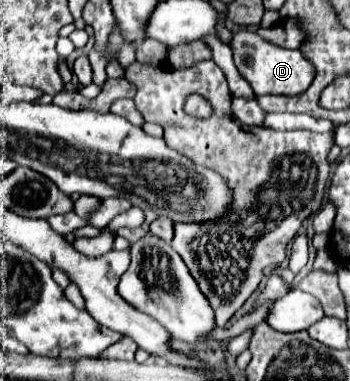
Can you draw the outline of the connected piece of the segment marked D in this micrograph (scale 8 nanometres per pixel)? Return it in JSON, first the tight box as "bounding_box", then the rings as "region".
{"bounding_box":[231,29,315,95],"region":[[[247,29],[237,31],[233,35],[231,49],[233,49],[233,59],[239,75],[253,87],[255,95],[295,95],[305,91],[313,81],[315,69],[299,51],[277,47],[261,39],[253,31]]]}

